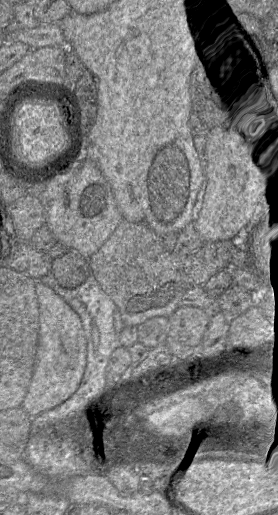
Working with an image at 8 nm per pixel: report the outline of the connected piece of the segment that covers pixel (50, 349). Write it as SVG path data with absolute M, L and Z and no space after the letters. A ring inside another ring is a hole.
M36 283L39 334L35 370L21 408L34 418L57 407L78 389L87 363L87 339L79 314L53 288Z

